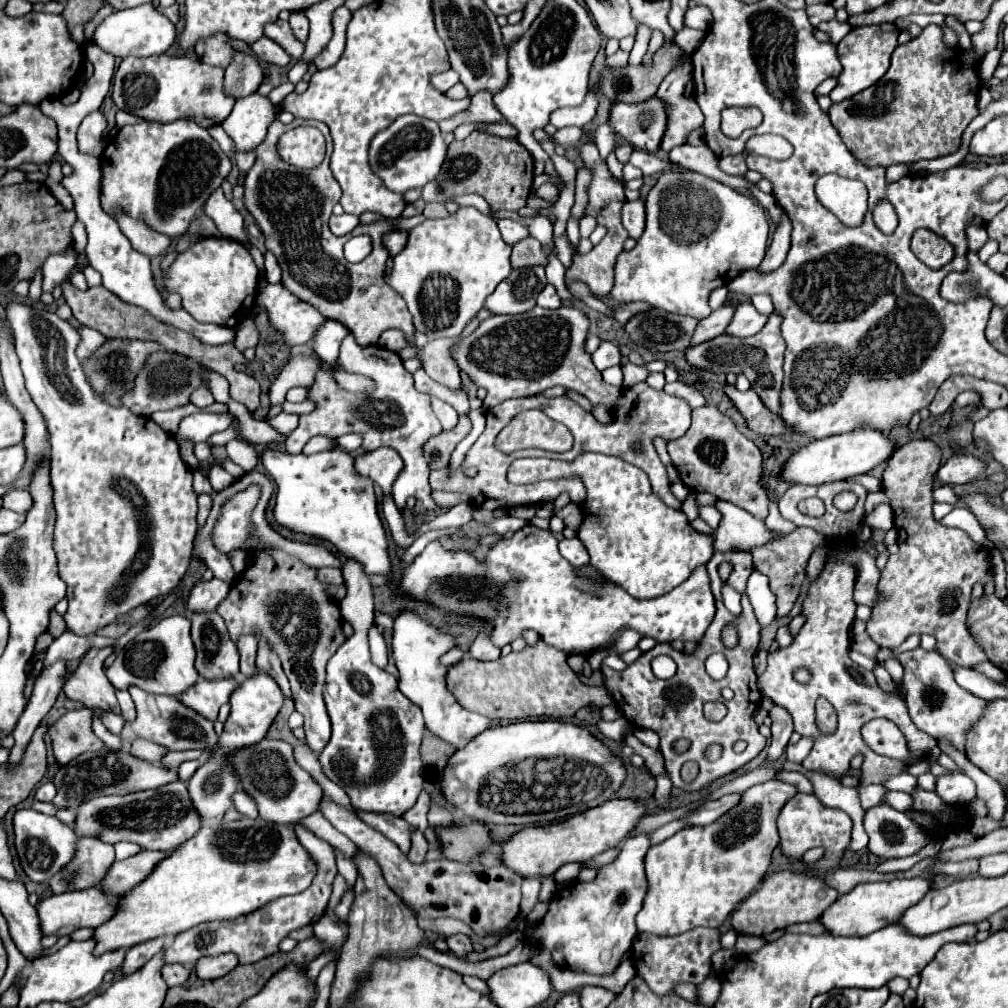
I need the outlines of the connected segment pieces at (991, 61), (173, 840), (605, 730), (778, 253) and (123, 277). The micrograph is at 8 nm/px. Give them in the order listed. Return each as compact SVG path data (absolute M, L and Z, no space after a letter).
M991 51L984 56L979 64L979 75L981 79L988 80L993 77L1002 53L1003 51Z
M158 787L150 791L136 791L122 797L98 797L76 807L74 831L78 837L96 837L102 843L132 841L142 849L174 851L200 831L200 817L192 807L186 787Z
M618 717L616 721L604 721L604 719L600 719L598 721L598 729L602 731L602 735L608 735L610 739L624 741L626 733L630 731L630 723L624 717Z
M782 215L782 223L776 227L776 233L772 237L772 243L770 243L768 251L766 251L766 257L758 267L760 273L764 273L764 275L772 273L784 263L784 259L788 255L788 249L790 249L790 229L792 229L790 221L786 219L786 215Z
M88 45L86 47L86 57L88 61L94 65L94 75L90 79L84 81L82 89L80 89L80 99L74 105L62 105L58 99L46 99L42 101L42 113L52 117L58 123L58 153L62 155L62 159L72 165L74 173L64 177L60 183L70 191L72 199L74 199L74 209L78 219L84 223L86 233L88 233L88 245L86 245L86 255L90 259L90 265L102 273L102 285L114 293L116 297L120 297L126 303L138 305L142 309L148 309L158 321L162 323L170 323L172 327L176 325L182 331L190 331L194 337L198 337L202 343L210 343L210 345L224 345L228 341L234 339L234 331L228 327L216 327L216 325L204 325L204 323L196 323L196 319L188 317L188 313L180 307L180 309L170 309L164 299L160 297L160 291L154 283L154 275L150 273L150 259L142 253L138 253L130 239L120 231L118 223L108 217L102 209L100 209L100 179L102 179L102 171L100 171L100 161L96 157L90 155L82 155L78 151L76 145L76 131L78 125L82 123L82 119L94 111L100 109L108 89L110 89L110 79L114 75L114 55L108 55L106 51L100 51L100 47L96 45Z

